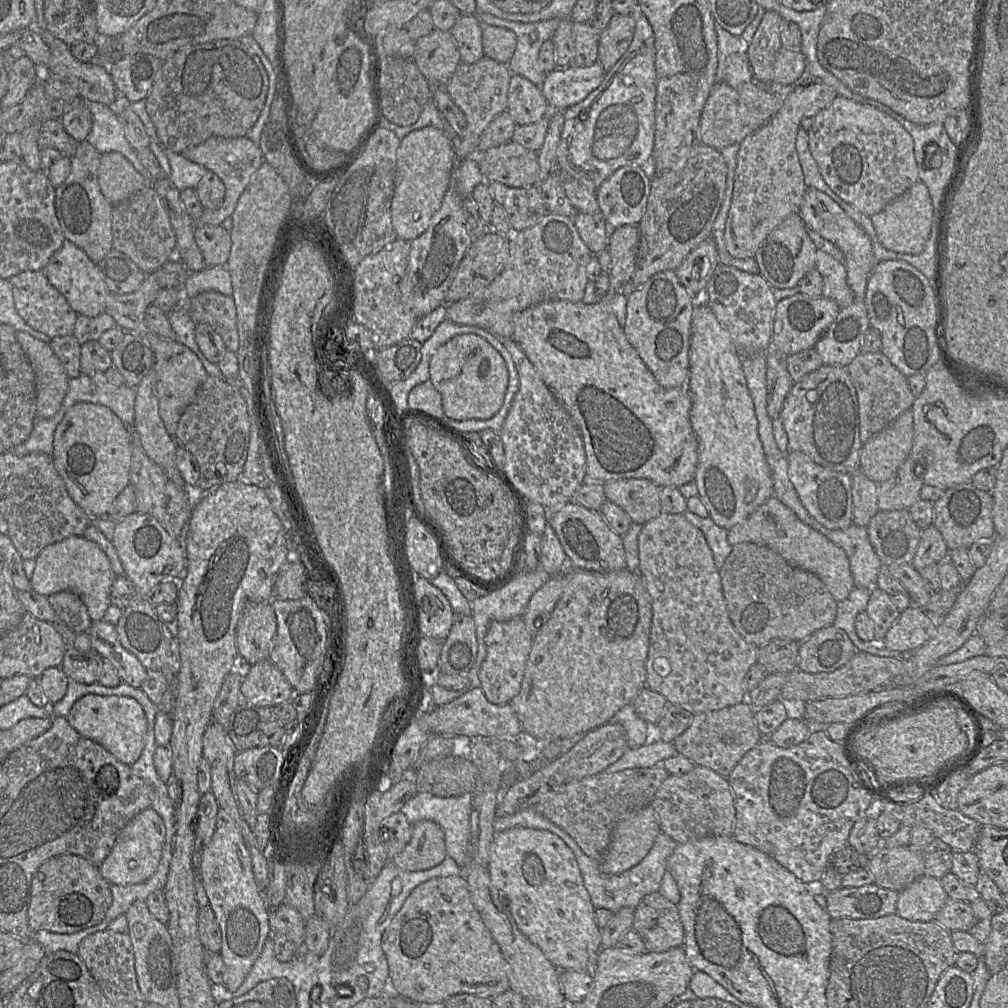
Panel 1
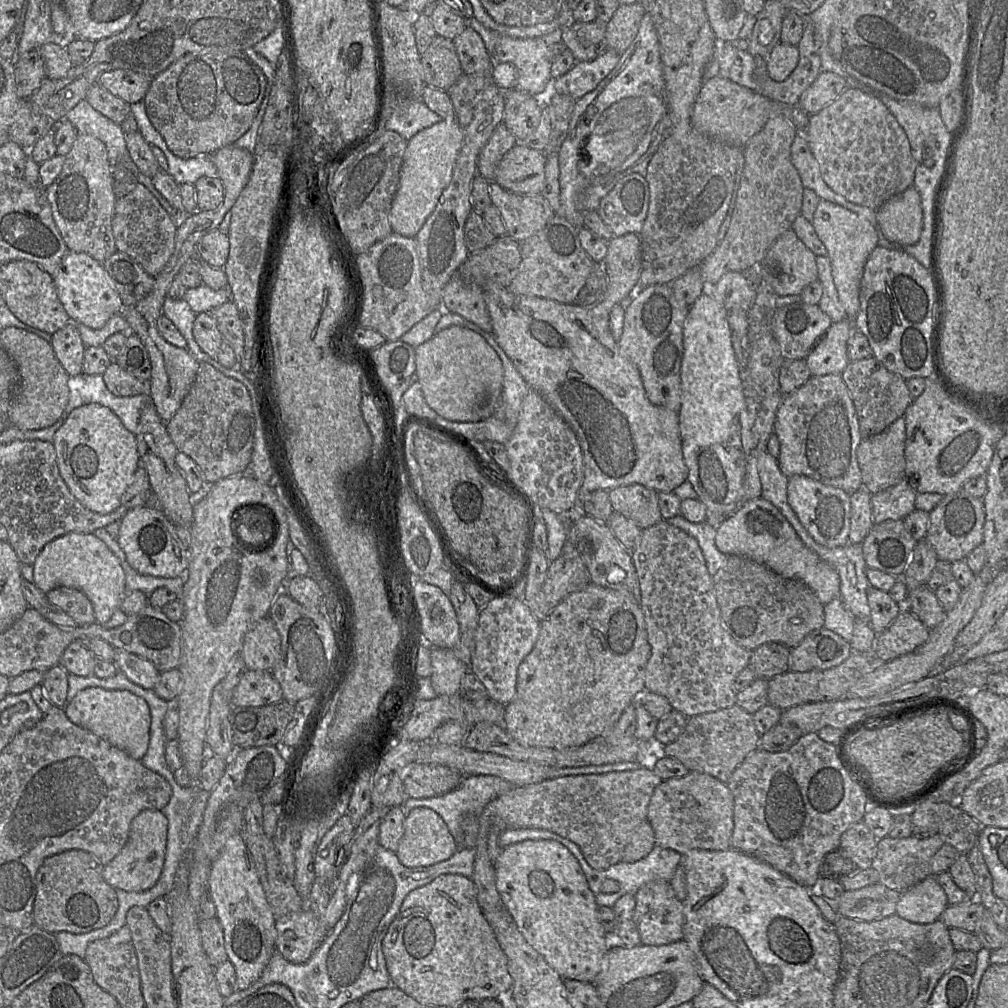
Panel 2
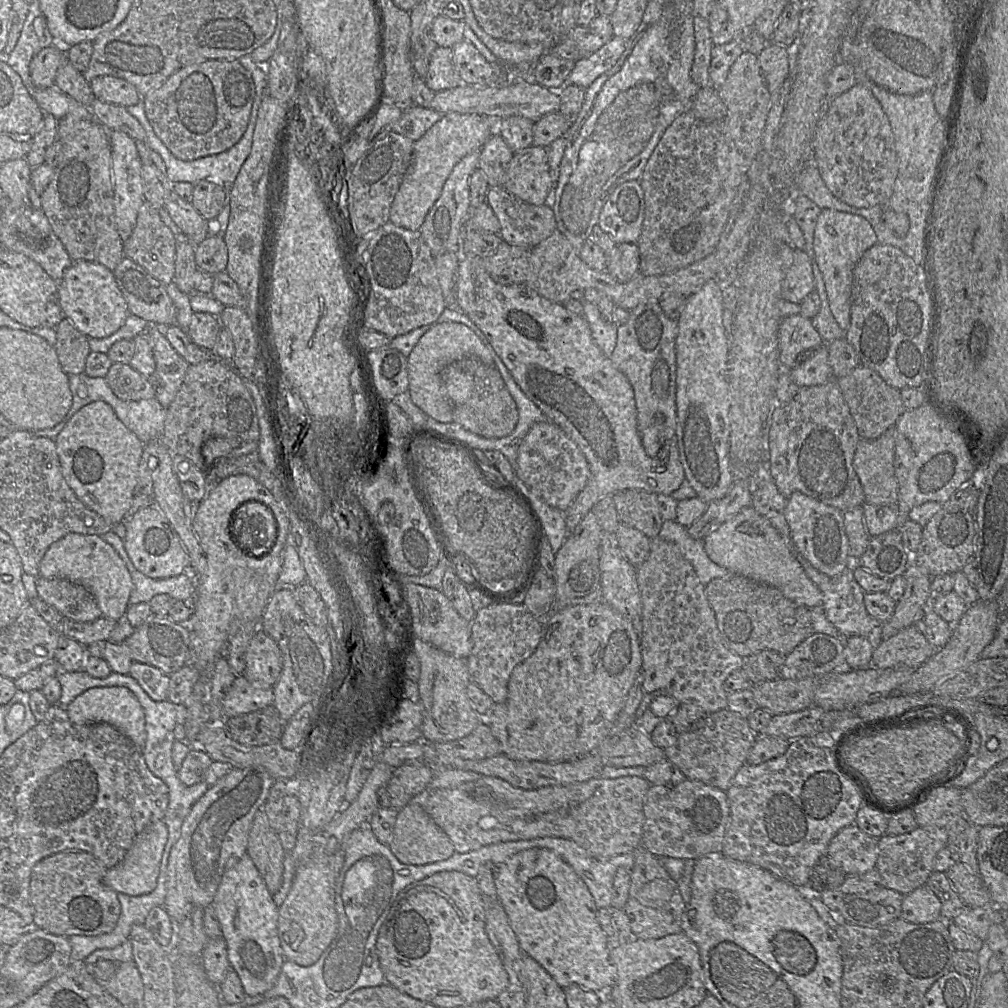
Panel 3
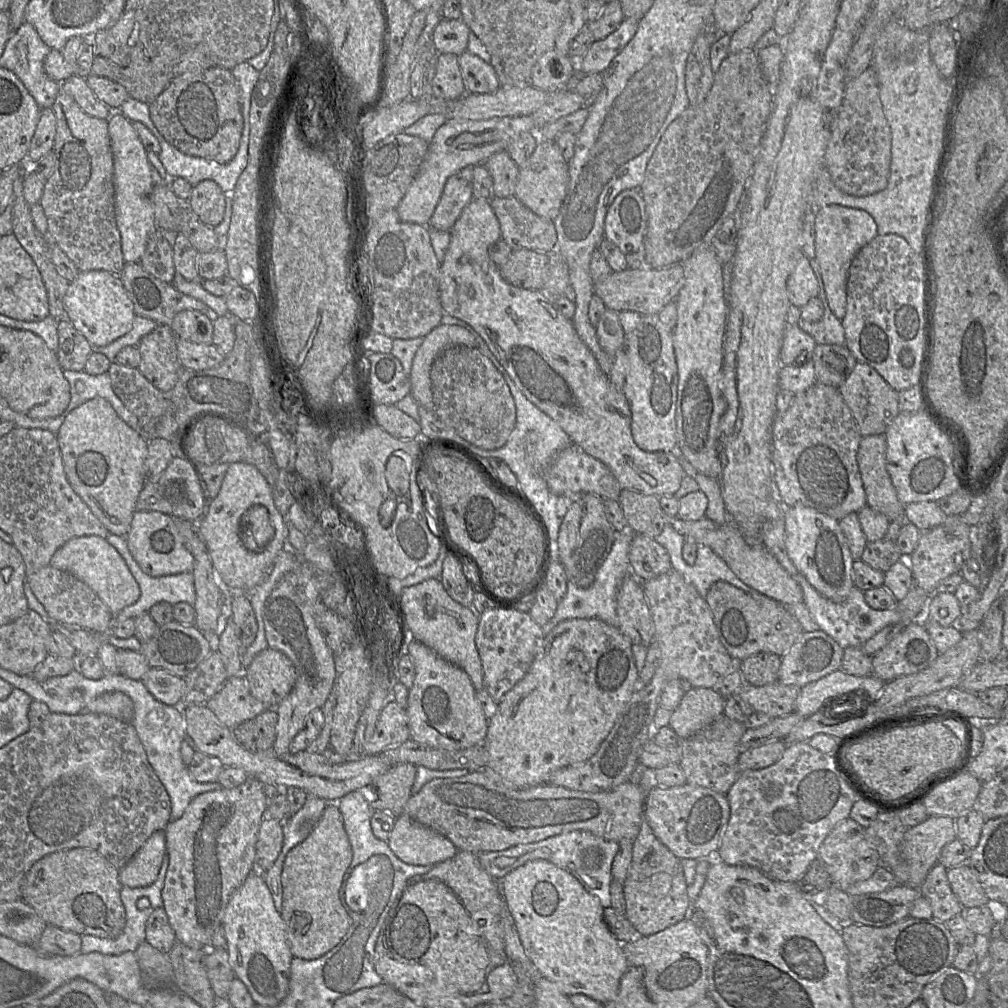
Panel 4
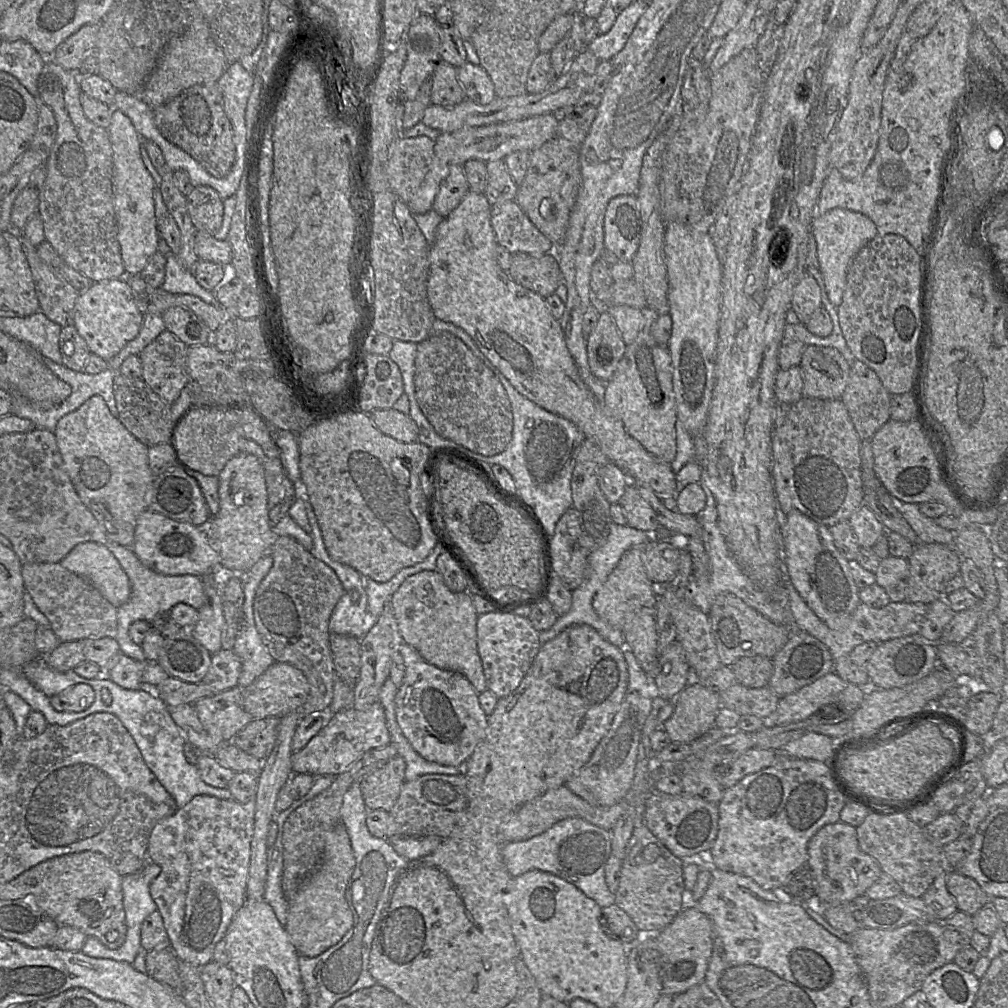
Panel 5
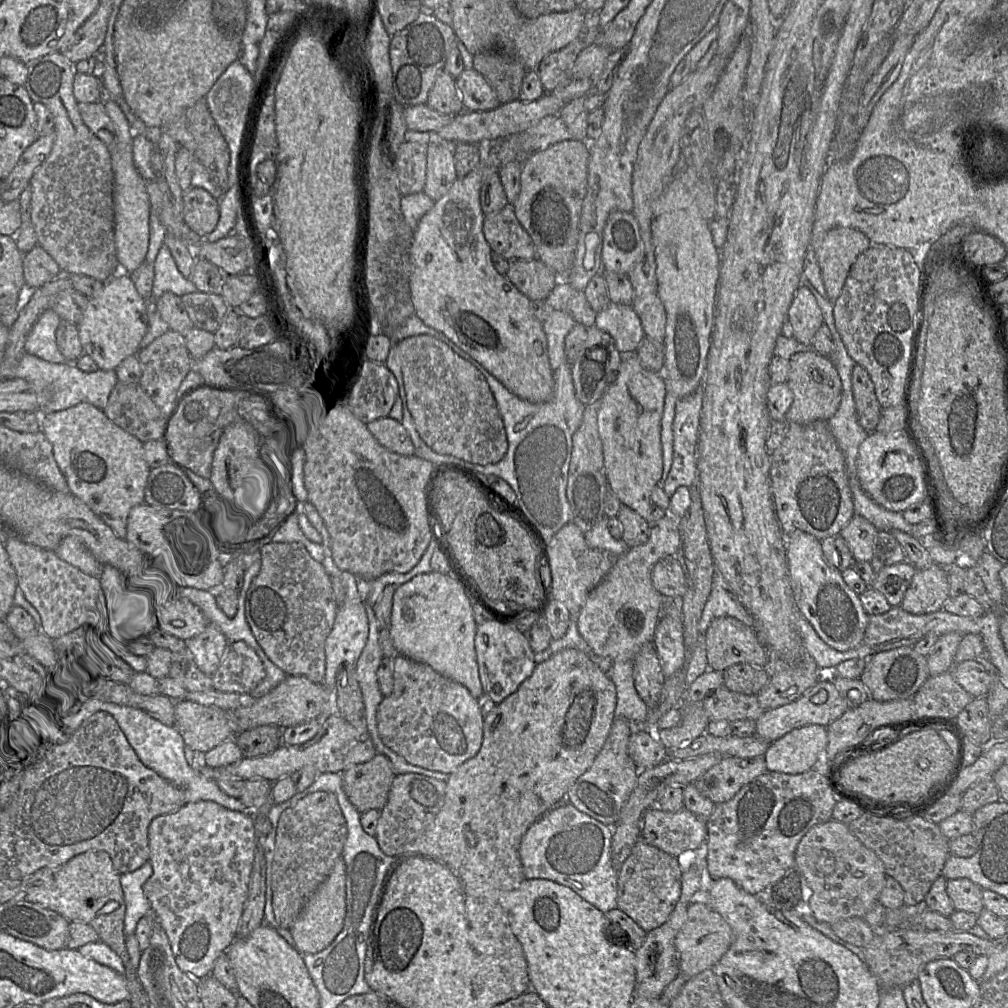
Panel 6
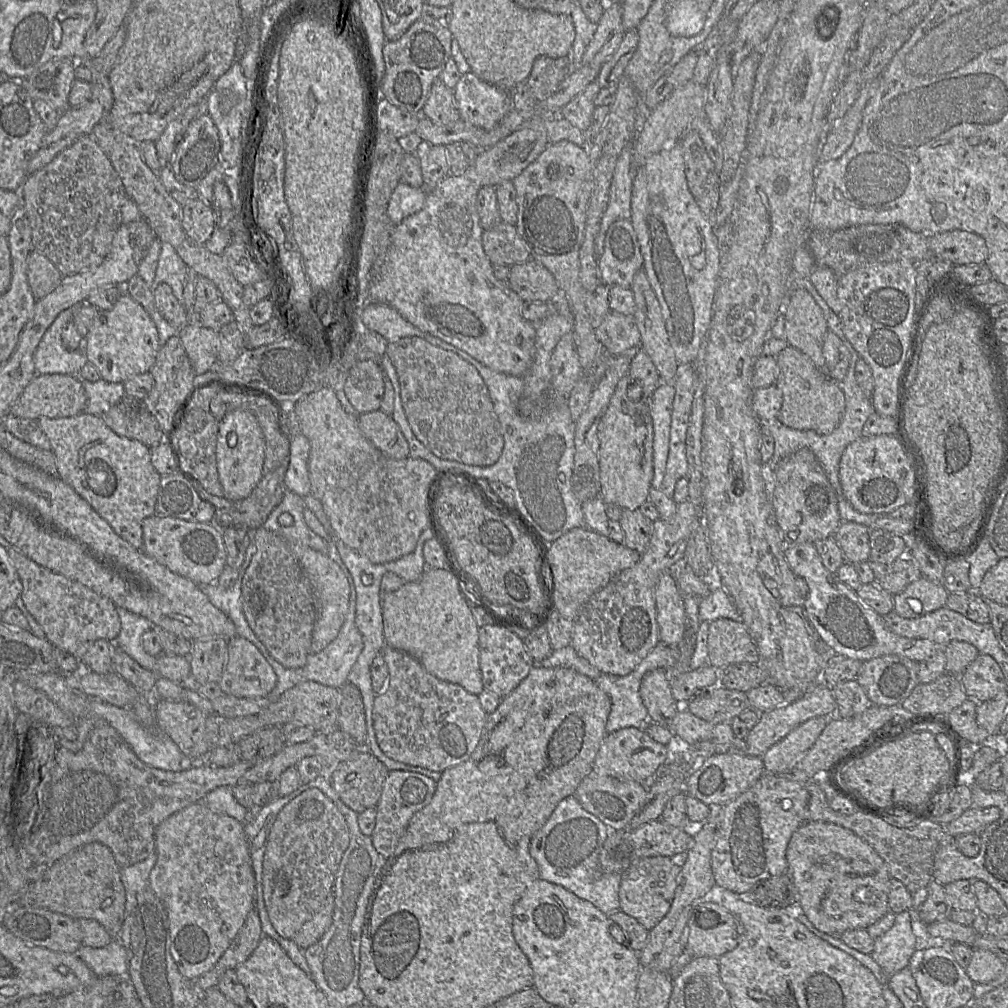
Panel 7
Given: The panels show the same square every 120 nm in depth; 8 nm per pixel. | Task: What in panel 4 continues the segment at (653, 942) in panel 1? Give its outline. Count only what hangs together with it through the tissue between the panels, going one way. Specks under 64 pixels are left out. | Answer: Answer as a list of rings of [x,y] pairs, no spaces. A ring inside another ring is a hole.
[[[644,818],[632,846],[632,858],[623,883],[625,916],[639,935],[649,936],[686,918],[690,900],[680,859],[655,837]],[[651,855],[660,857],[658,866],[652,867],[647,863]]]

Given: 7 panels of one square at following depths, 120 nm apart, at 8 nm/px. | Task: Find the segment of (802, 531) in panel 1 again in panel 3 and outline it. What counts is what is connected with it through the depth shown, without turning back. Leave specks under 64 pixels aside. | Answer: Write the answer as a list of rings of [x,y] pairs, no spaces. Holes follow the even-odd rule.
[[[749,505],[718,525],[704,538],[708,557],[731,574],[742,575],[773,586],[782,594],[804,606],[813,608],[822,603],[822,593],[807,576],[792,546],[788,545],[770,521]]]

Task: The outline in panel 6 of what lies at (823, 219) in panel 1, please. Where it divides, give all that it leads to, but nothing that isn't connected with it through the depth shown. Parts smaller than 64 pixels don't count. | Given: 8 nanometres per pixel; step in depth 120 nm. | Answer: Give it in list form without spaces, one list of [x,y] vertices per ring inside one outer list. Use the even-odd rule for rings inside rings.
[[[836,227],[826,233],[816,258],[831,302],[840,296],[852,265],[870,245],[869,238],[854,228]]]

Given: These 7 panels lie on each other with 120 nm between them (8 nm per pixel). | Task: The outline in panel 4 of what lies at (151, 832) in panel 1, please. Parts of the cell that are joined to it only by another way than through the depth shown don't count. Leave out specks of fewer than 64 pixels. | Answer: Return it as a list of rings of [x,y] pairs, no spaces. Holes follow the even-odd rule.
[[[164,830],[156,831],[119,871],[121,885],[129,888],[142,888],[153,884],[157,879],[165,854]]]

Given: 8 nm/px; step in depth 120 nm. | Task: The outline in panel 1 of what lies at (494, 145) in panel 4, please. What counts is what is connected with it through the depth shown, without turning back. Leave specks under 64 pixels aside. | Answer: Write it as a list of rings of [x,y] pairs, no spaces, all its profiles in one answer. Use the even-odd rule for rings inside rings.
[[[431,126],[406,135],[396,151],[395,189],[391,203],[392,225],[399,239],[412,241],[430,225],[450,186],[456,153],[450,135]]]

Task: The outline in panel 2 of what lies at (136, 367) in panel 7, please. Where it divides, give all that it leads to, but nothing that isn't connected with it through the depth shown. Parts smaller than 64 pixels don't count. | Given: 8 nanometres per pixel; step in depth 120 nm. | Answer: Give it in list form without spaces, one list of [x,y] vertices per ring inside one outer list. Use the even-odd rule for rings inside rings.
[[[68,251],[51,277],[58,299],[70,321],[74,323],[81,323],[95,330],[101,329],[113,315],[120,311],[122,301],[113,288],[102,263],[84,252]]]

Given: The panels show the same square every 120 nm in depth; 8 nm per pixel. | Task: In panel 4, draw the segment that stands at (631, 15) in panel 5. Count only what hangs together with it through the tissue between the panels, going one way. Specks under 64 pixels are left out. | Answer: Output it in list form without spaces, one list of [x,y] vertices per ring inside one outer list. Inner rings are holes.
[[[624,18],[609,36],[594,41],[585,55],[576,60],[577,71],[582,75],[602,73],[634,37],[639,21],[635,18]]]

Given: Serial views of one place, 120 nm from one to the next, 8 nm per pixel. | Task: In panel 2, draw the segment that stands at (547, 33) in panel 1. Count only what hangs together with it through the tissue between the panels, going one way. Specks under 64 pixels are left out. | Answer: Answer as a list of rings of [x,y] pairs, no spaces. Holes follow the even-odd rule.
[[[475,17],[468,20],[468,26],[474,29],[482,38],[487,52],[492,59],[492,65],[511,63],[516,70],[517,88],[535,97],[546,97],[550,94],[552,61],[549,59],[549,47],[562,42],[562,28],[535,38],[513,38],[484,27]]]

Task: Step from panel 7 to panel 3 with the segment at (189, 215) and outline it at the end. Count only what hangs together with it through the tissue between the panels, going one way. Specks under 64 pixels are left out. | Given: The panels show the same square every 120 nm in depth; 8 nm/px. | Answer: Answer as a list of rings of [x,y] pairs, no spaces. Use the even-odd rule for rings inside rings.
[[[201,180],[194,185],[191,204],[207,221],[217,218],[224,207],[225,190],[223,187]]]

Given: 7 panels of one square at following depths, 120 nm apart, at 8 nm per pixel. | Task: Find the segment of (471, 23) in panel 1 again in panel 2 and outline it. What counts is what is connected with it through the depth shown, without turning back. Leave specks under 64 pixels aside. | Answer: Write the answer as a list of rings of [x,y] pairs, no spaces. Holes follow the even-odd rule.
[[[471,27],[456,36],[453,40],[456,52],[466,74],[491,74],[492,59],[481,36]]]

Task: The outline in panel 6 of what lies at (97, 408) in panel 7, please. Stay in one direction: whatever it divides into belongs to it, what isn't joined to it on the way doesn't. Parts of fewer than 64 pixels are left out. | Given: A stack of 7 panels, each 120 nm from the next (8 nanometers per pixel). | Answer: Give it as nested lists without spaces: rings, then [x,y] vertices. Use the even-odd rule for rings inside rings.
[[[27,352],[13,370],[13,378],[24,379],[33,388],[39,401],[37,412],[40,415],[65,410],[81,402],[88,402],[104,411],[109,396],[118,382],[115,370],[99,369],[96,372],[87,373],[81,371],[75,363],[51,363]]]

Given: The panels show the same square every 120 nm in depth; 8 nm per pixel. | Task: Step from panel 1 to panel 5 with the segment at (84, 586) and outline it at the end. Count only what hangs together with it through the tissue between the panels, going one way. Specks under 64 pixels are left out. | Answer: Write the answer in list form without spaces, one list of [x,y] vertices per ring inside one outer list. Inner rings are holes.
[[[92,541],[79,543],[59,563],[86,579],[115,608],[128,601],[131,594],[129,578],[105,545]]]

